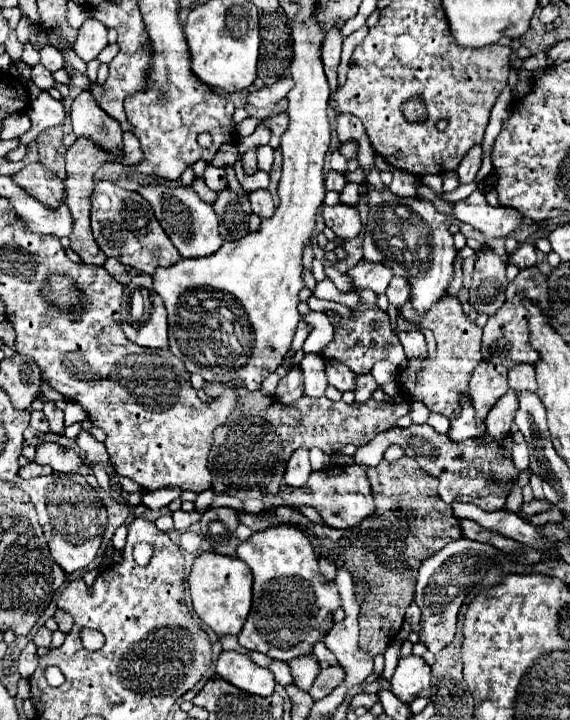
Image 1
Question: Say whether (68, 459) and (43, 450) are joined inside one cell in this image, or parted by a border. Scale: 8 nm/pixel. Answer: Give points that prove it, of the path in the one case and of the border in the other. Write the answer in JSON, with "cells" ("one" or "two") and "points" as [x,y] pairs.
{"cells":"one","points":[[55,457]]}

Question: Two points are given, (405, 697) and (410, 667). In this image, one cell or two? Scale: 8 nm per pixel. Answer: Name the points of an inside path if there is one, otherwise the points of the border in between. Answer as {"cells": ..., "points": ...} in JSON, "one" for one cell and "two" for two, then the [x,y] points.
{"cells":"one","points":[[406,682]]}

